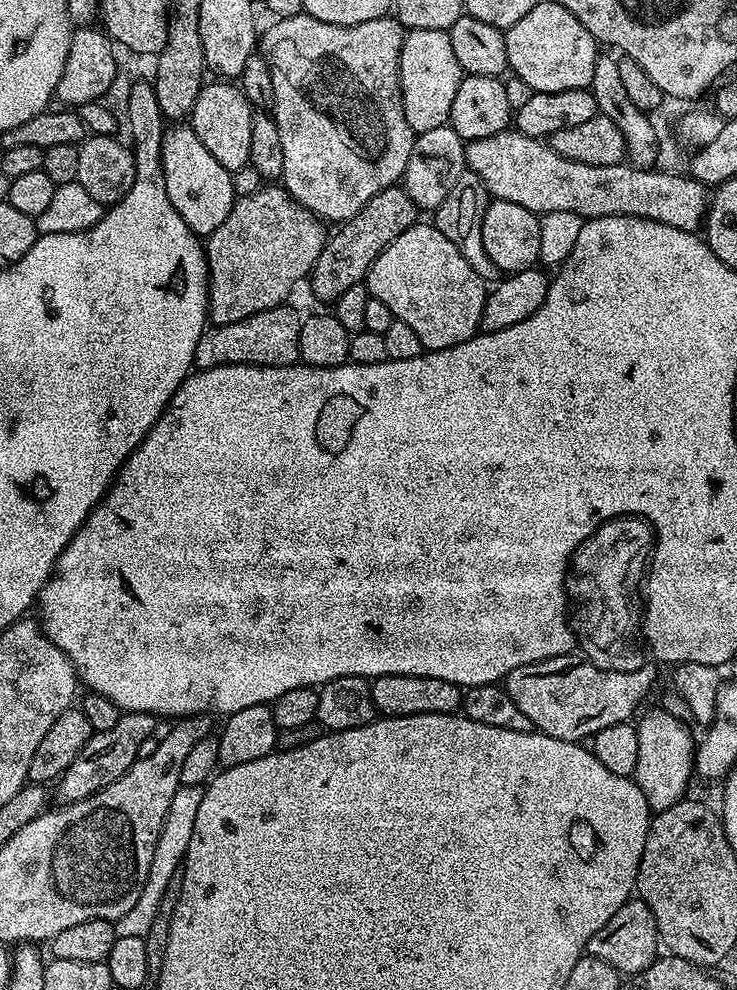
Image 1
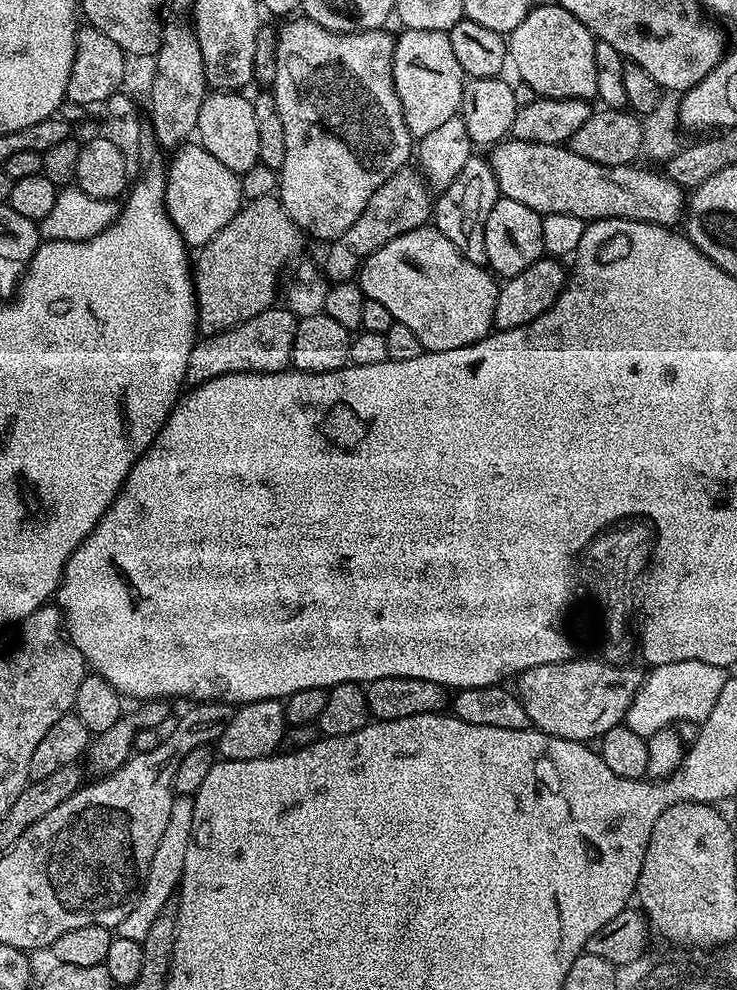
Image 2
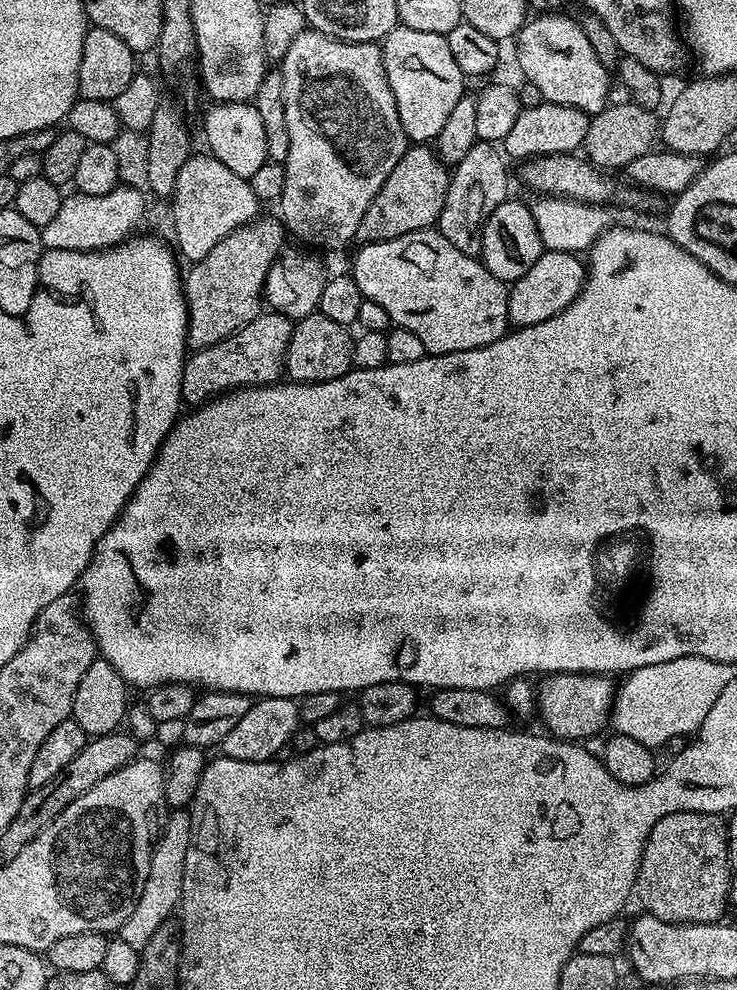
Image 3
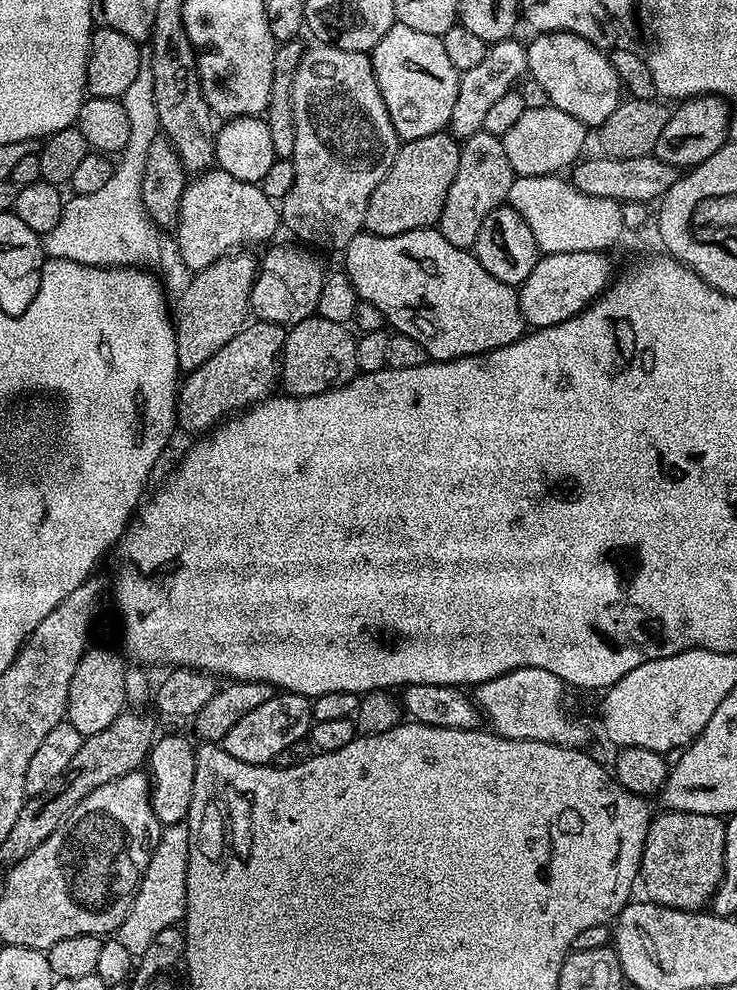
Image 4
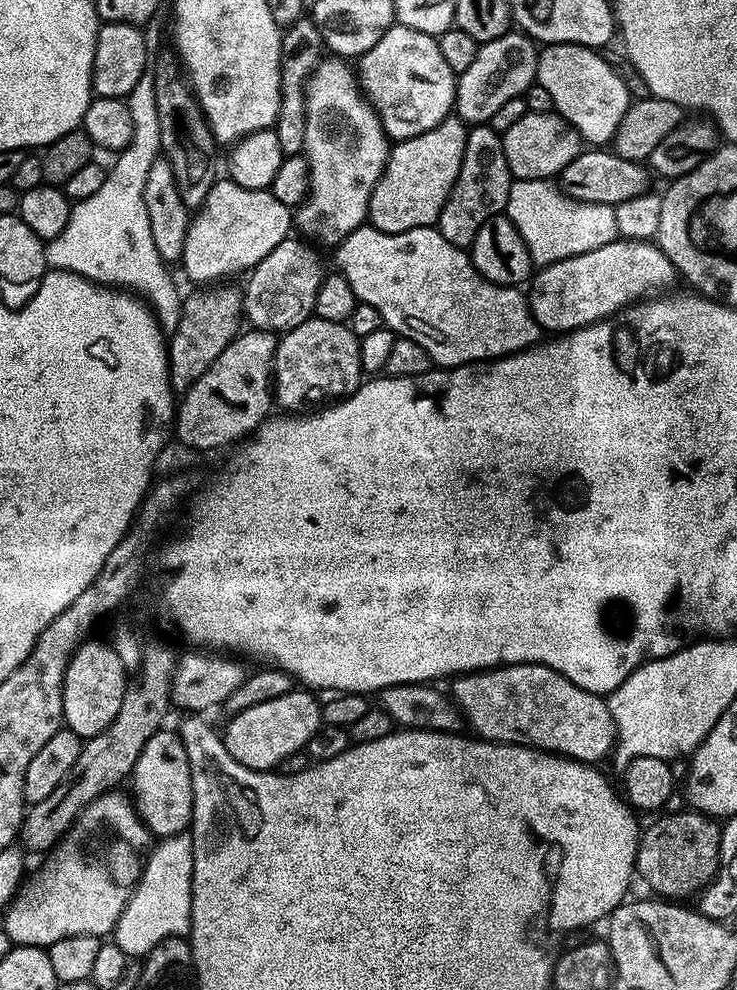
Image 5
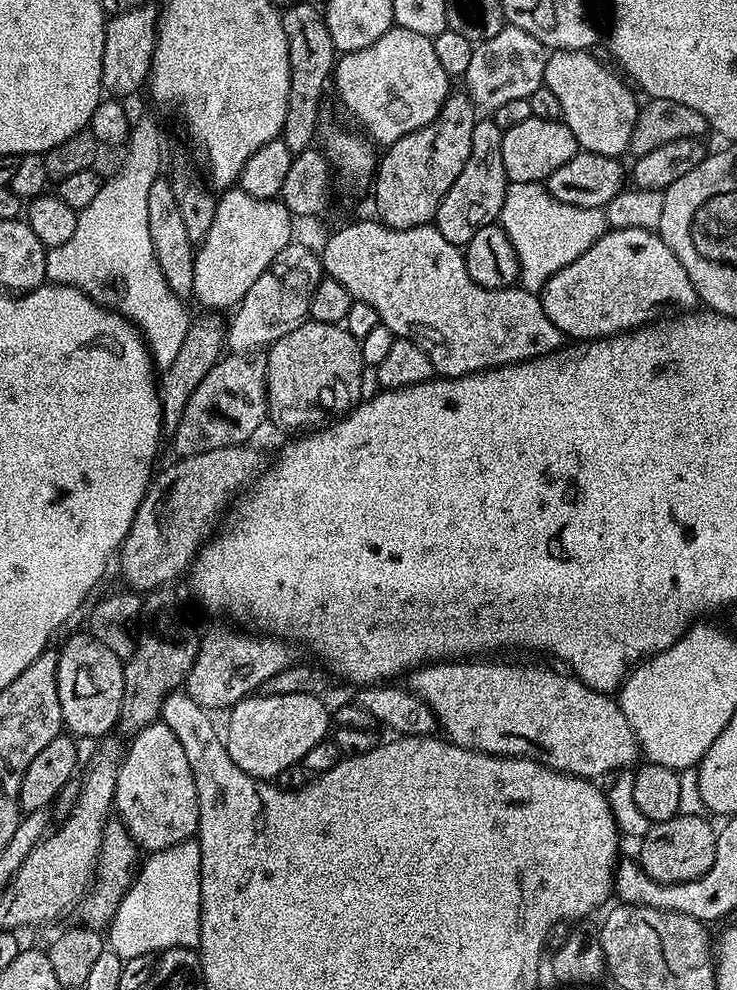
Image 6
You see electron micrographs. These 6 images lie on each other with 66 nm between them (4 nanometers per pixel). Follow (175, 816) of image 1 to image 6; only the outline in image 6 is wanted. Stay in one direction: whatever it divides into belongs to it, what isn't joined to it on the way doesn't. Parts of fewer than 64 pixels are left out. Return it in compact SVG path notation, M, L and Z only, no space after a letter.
M193 838L183 840L166 850L158 850L147 857L148 861L139 865L132 885L126 890L118 910L106 928L106 944L122 961L138 955L153 955L168 948L199 949L200 946L200 871L202 854L200 841Z

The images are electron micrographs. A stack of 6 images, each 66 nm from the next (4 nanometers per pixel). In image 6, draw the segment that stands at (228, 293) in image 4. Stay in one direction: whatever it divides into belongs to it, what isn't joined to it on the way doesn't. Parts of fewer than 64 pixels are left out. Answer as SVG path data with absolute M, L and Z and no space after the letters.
M200 314L189 323L186 330L186 340L182 342L182 350L178 350L178 358L169 368L163 369L158 378L158 391L160 393L160 405L162 406L161 429L165 433L174 434L178 430L178 422L182 422L182 410L186 410L186 402L190 402L190 394L198 387L198 382L210 374L210 370L216 361L221 359L225 351L226 324L220 321L216 314Z

